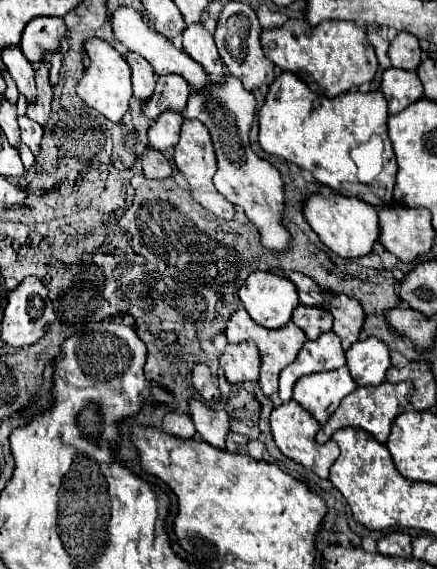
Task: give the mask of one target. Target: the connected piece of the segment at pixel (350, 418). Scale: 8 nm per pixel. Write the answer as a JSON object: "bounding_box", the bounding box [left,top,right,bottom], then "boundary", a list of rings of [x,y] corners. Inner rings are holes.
{"bounding_box":[315,381,412,443],"boundary":[[[403,381],[397,384],[381,383],[377,387],[357,387],[353,393],[349,393],[341,405],[337,407],[337,411],[329,417],[329,421],[325,425],[321,425],[319,433],[315,435],[317,443],[325,443],[331,439],[331,435],[341,429],[341,427],[361,427],[365,431],[369,431],[379,443],[387,443],[389,431],[391,431],[391,423],[393,419],[403,413],[410,406],[410,393],[412,393],[412,384],[408,381]]]}

